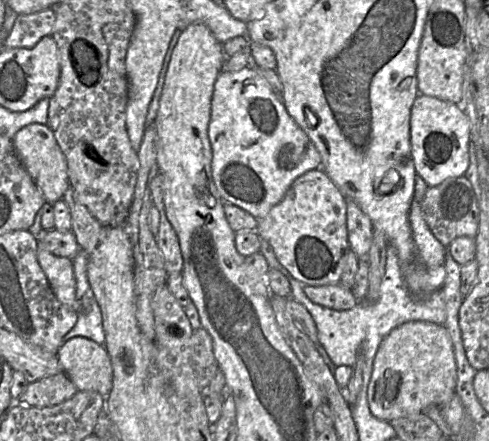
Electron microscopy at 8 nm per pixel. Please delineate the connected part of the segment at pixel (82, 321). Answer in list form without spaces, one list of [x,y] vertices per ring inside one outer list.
[[[95,298],[91,300],[89,312],[77,311],[78,317],[74,327],[63,337],[62,345],[72,338],[83,337],[94,341],[100,346],[105,344],[105,333],[102,323],[102,313]]]

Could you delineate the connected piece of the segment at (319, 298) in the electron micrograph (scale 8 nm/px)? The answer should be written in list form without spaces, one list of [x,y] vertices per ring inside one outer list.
[[[341,283],[324,286],[304,286],[304,294],[315,304],[337,310],[350,310],[358,303],[352,289]]]

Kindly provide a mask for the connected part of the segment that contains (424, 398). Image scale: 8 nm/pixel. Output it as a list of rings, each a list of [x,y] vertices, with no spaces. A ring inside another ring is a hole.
[[[410,321],[393,329],[376,352],[367,388],[370,412],[376,418],[391,422],[435,405],[446,405],[456,394],[457,367],[453,344],[443,324]]]

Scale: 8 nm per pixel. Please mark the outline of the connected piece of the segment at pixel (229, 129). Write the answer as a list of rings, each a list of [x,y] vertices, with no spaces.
[[[248,65],[243,69],[235,72],[222,70],[219,73],[214,84],[214,90],[211,100],[211,115],[208,126],[208,136],[212,150],[212,177],[222,200],[224,202],[229,202],[242,208],[243,210],[252,214],[256,219],[265,217],[270,209],[282,200],[287,190],[296,178],[309,170],[321,168],[322,165],[321,155],[319,154],[318,150],[316,149],[309,136],[298,126],[294,119],[289,115],[283,101],[274,94],[274,92],[267,85],[262,76],[257,72],[256,66],[254,65]]]

